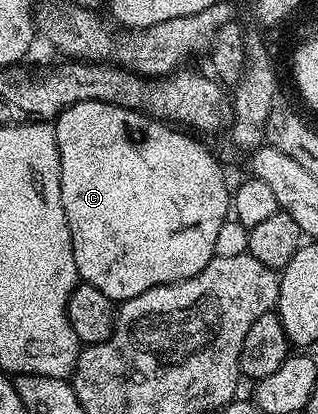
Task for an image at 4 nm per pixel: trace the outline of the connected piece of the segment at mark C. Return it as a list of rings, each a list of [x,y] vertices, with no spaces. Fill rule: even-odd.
[[[99,101],[76,103],[67,107],[55,119],[57,151],[61,165],[61,199],[73,241],[77,276],[81,282],[99,288],[99,292],[103,292],[103,296],[107,296],[115,304],[126,302],[128,298],[139,296],[156,286],[182,282],[195,276],[215,256],[215,235],[230,217],[231,186],[225,183],[225,174],[221,171],[220,164],[195,139],[188,138],[177,130],[181,131],[140,110],[128,110],[127,107]]]

